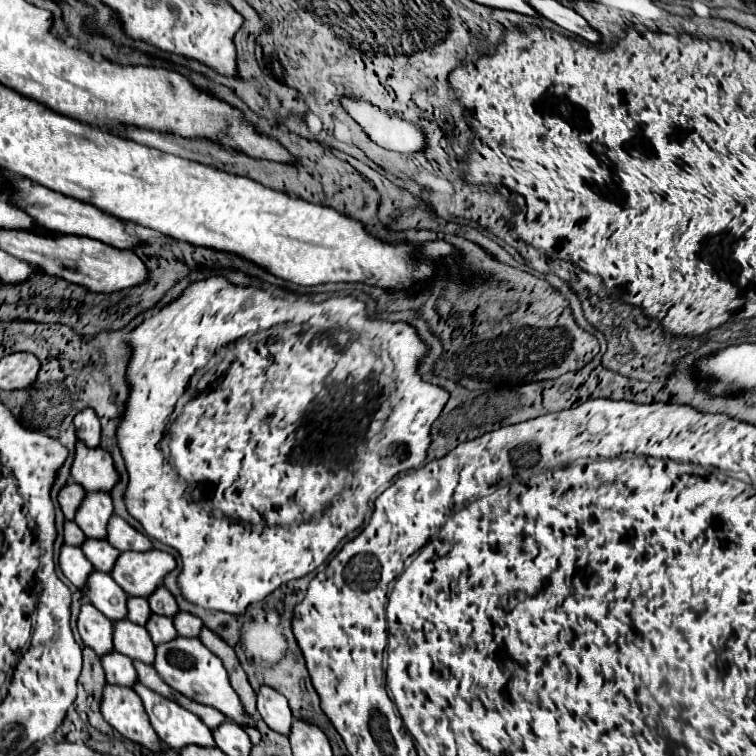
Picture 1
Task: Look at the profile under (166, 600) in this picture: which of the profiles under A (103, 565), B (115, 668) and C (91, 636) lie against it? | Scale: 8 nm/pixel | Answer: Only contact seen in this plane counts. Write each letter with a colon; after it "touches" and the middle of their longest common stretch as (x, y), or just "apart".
A: apart
B: apart
C: apart

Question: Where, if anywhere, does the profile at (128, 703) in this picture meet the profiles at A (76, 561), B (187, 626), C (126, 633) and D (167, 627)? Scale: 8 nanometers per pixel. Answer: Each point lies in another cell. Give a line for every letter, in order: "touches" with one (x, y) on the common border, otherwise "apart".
A: apart
B: apart
C: apart
D: apart

